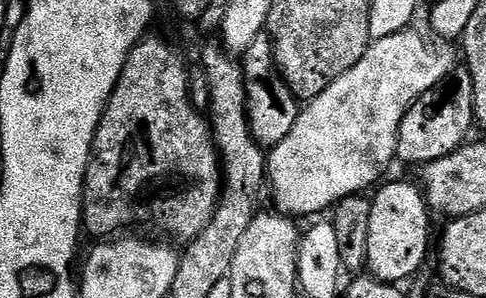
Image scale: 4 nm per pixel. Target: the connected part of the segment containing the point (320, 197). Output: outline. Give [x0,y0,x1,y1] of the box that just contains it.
[266,28,458,216]

